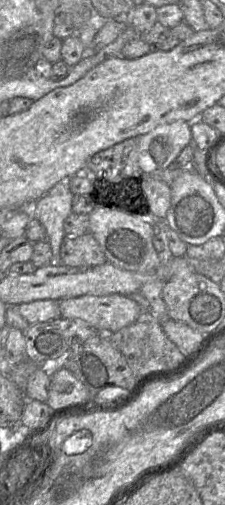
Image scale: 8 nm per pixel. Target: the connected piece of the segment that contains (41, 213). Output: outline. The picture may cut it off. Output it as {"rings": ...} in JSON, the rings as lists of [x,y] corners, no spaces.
{"rings":[[[61,181],[30,208],[32,217],[37,218],[46,229],[46,240],[52,249],[52,259],[49,264],[62,264],[60,250],[66,238],[64,221],[72,212],[73,196],[69,181]]]}

